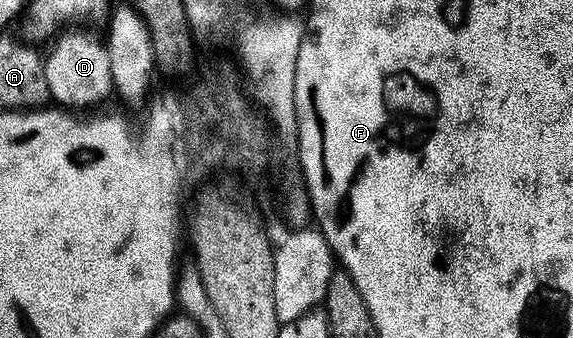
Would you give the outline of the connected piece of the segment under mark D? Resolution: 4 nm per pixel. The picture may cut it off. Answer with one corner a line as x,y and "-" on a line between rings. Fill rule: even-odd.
64,29
51,40
48,55
43,56
46,85
50,85
51,102
64,109
96,109
114,88
110,77
110,53
107,42
92,29

